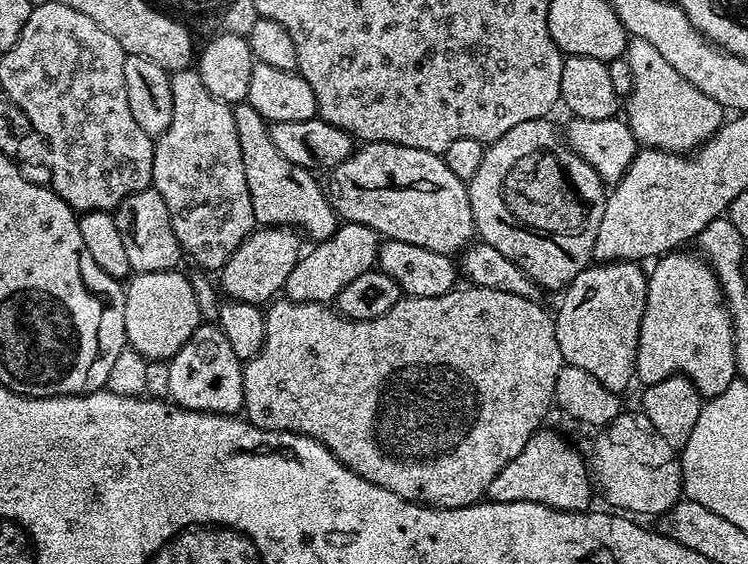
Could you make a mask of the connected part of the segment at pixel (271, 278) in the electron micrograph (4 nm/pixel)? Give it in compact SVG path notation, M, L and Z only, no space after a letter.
M257 227L219 269L218 284L223 295L230 300L267 305L283 289L286 278L290 278L290 270L294 270L302 255L299 239L301 237L290 227Z

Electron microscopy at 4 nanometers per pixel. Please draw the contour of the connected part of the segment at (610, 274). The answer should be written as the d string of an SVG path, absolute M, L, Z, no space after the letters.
M627 260L593 263L563 289L560 309L554 312L558 350L562 350L564 363L594 374L612 392L623 393L636 375L638 334L648 289L645 269L640 268L639 263Z

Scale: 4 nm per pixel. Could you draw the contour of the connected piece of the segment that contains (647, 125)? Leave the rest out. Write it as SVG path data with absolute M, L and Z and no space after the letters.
M629 39L626 57L632 71L632 90L626 97L626 123L637 145L657 148L659 152L691 154L720 129L726 119L726 109L714 98L702 94L698 86L686 82L650 42Z

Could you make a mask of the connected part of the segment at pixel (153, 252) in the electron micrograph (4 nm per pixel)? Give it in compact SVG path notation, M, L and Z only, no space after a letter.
M149 186L130 194L114 209L114 215L133 273L171 272L179 265L176 263L182 260L182 249L170 222L170 210L166 210L166 202L156 188Z

